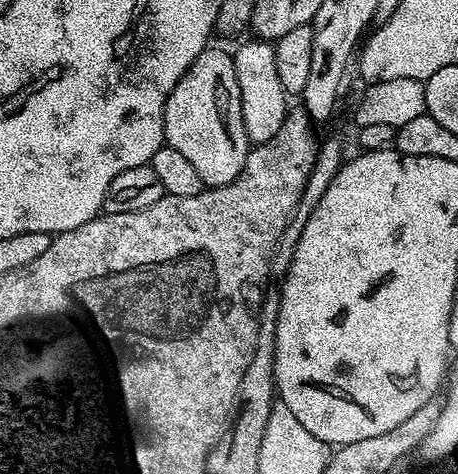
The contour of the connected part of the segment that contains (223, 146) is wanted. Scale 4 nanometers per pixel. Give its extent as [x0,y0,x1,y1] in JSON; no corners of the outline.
[164,44,250,187]

